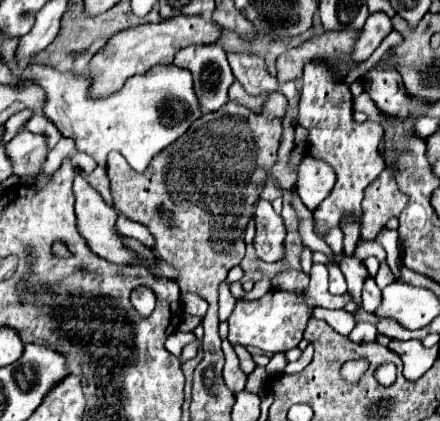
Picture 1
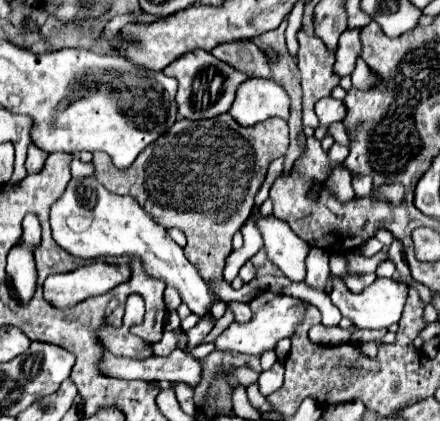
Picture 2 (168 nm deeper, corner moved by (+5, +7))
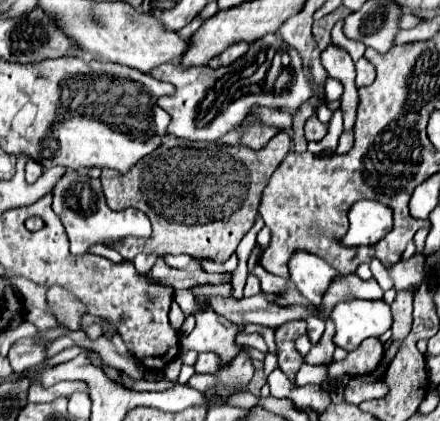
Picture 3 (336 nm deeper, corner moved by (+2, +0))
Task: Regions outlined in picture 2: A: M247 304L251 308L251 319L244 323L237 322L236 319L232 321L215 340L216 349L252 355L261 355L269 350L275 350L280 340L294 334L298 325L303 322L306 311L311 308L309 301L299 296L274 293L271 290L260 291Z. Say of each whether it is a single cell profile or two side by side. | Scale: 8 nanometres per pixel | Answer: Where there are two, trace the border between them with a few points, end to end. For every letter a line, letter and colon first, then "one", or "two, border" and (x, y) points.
A: one

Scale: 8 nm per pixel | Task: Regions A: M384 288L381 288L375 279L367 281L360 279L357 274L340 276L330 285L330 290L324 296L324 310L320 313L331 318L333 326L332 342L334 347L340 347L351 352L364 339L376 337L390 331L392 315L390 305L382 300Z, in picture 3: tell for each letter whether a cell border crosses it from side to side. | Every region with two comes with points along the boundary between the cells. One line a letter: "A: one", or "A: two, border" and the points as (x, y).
A: two, border (381, 300), (362, 298), (343, 300), (338, 302), (328, 312), (327, 316)

